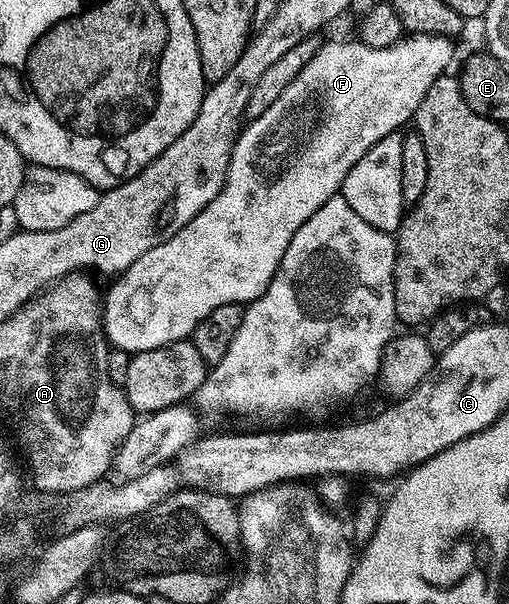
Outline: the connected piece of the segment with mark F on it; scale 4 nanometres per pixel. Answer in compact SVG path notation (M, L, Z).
M435 34L404 36L389 48L369 48L364 42L358 40L325 42L320 45L313 60L303 66L301 72L289 84L289 88L285 88L281 92L281 96L277 100L273 100L273 104L269 104L269 108L265 108L265 112L261 112L261 116L250 119L240 129L221 192L217 192L217 196L213 196L213 200L209 200L209 204L205 204L205 208L201 208L201 212L197 212L197 216L193 216L193 220L189 220L189 224L185 224L185 228L181 228L181 232L177 232L177 236L169 236L169 240L165 240L165 244L157 244L157 248L149 248L149 252L145 252L145 256L133 260L133 264L129 264L129 268L112 281L115 283L108 288L107 298L105 294L101 302L101 327L107 342L114 349L123 350L129 356L173 345L175 342L190 339L197 326L215 308L219 308L221 305L246 304L253 301L254 298L260 298L267 285L273 280L273 276L281 264L281 256L285 256L285 248L289 248L289 240L293 240L297 228L301 228L301 224L305 224L305 220L309 220L309 216L313 216L313 212L317 212L317 208L321 208L321 204L325 204L325 200L336 197L342 191L345 176L349 176L349 168L353 168L353 164L357 164L357 160L361 160L361 156L365 156L365 152L369 152L369 148L373 148L373 144L377 144L377 140L385 140L385 136L402 131L404 129L402 126L406 122L408 125L414 119L417 108L421 108L421 100L425 100L425 92L429 92L433 80L448 73L447 65L451 62L451 45L452 43L448 39L438 38Z

